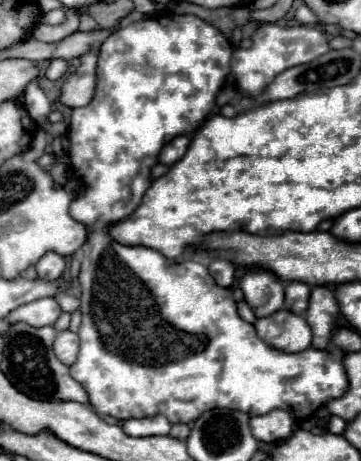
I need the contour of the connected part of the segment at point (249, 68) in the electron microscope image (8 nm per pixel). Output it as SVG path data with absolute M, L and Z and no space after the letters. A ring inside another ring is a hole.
M274 23L260 25L252 35L252 47L234 51L232 75L236 79L236 85L246 97L256 97L274 79L274 73L282 73L288 65L310 63L314 61L314 57L320 57L322 53L328 51L330 51L328 39L322 31L318 31L318 27L308 27L308 25L280 27Z

